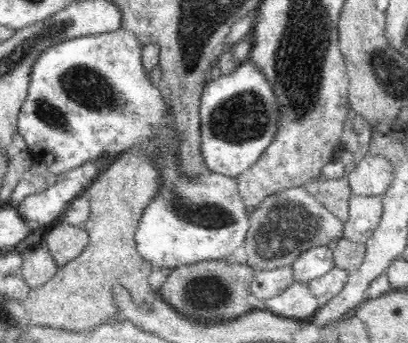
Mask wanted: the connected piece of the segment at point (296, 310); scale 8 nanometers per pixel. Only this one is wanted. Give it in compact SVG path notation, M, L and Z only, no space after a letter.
M295 281L284 293L264 301L264 306L275 315L302 320L313 317L321 309L316 298L307 283Z

